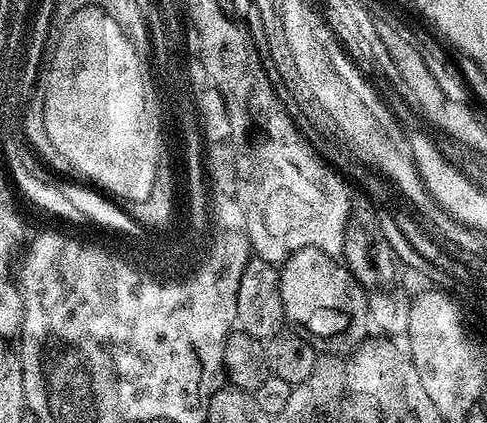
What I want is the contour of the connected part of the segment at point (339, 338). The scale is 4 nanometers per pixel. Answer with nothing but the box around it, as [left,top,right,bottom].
[279,249,370,355]

